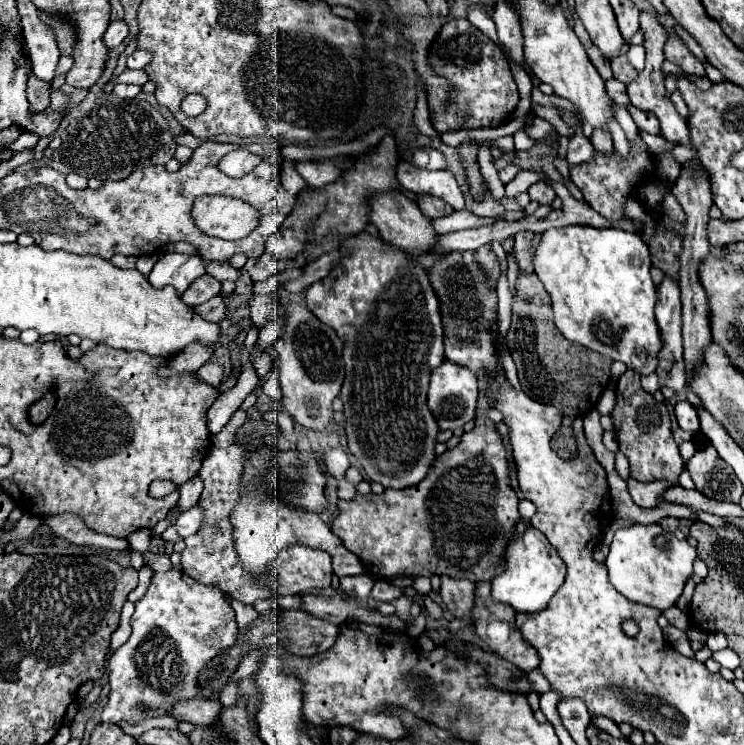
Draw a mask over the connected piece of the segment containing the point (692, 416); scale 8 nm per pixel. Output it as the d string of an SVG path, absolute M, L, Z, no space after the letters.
M682 400L674 406L674 414L676 414L676 420L678 420L678 426L682 430L688 430L688 432L698 432L700 428L700 420L698 420L698 414L696 414L696 408L688 402L688 400Z

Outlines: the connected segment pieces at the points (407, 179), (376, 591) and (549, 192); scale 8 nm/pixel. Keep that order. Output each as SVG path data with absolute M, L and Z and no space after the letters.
M400 162L396 170L398 182L402 188L408 188L414 194L432 194L446 200L454 210L464 208L464 196L450 170L420 170L408 162Z
M376 580L370 596L372 596L376 602L392 602L392 600L396 600L396 598L402 596L402 590L396 588L396 586L392 586L392 584L386 582L386 580Z
M536 182L536 184L532 184L530 190L528 190L528 194L530 194L532 200L538 200L540 204L552 204L556 197L554 189L546 182Z

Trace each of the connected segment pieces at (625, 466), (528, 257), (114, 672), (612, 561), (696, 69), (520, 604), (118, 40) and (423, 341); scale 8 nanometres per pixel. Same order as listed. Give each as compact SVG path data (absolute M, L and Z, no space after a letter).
M620 451L616 452L615 455L615 468L623 480L629 478L629 462L626 456Z
M518 232L514 236L514 252L516 252L516 258L518 258L518 266L522 268L522 272L534 272L534 266L532 266L532 238L534 234L532 232Z
M168 570L164 574L154 574L152 584L142 600L136 602L136 612L132 616L132 636L108 658L110 672L110 696L102 712L102 722L120 724L122 720L138 722L150 716L164 716L168 708L180 700L196 698L198 686L196 678L200 670L218 652L230 648L236 640L236 614L228 604L224 592L214 586L202 586L194 578L180 570Z
M634 524L630 528L620 528L616 532L610 552L606 556L606 568L612 586L622 596L638 604L660 608L660 612L664 612L676 604L686 580L694 574L694 560L696 548L692 548L686 540L678 540L660 524Z
M656 16L658 22L668 30L668 40L664 44L664 56L668 62L680 66L686 74L690 76L698 76L698 78L704 78L706 76L706 70L702 66L702 62L686 48L686 44L678 38L678 34L674 32L674 26L676 22L670 18L670 16Z
M528 524L526 532L516 534L510 540L504 558L506 570L492 580L492 598L496 602L510 604L516 612L538 612L546 608L566 576L566 564L558 556L558 550L546 540L542 532Z
M124 20L118 22L110 22L106 34L104 34L104 42L108 48L116 48L118 44L122 44L122 40L128 36L128 24Z
M362 232L342 240L340 250L340 264L334 266L326 278L314 282L306 290L306 306L318 316L318 320L330 324L344 342L342 358L346 364L346 378L340 398L346 416L344 428L348 452L358 460L372 482L378 482L384 488L414 486L424 480L428 468L436 460L434 446L440 432L426 404L430 372L444 360L444 332L438 312L438 296L434 296L426 268L418 258L382 242L382 238Z

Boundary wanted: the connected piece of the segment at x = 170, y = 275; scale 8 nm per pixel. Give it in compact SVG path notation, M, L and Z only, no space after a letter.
M164 254L154 264L148 280L154 288L174 286L176 292L182 294L202 274L204 274L204 260L200 256Z

